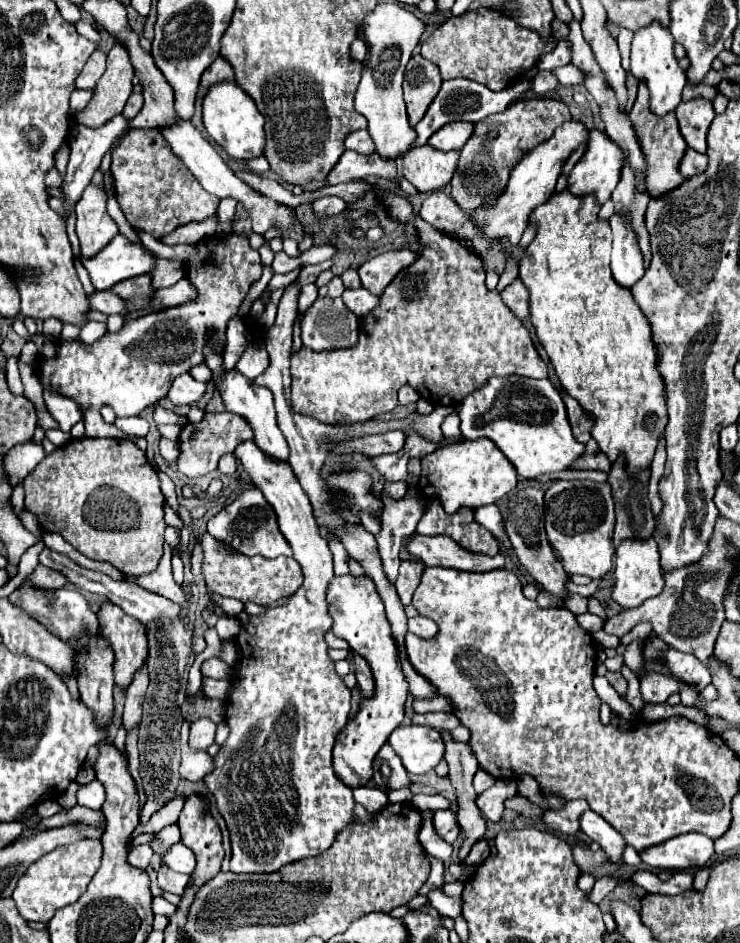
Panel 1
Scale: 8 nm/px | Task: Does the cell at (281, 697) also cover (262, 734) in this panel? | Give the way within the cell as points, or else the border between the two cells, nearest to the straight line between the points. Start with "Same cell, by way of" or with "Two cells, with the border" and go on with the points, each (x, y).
Same cell, by way of (268, 727), (263, 734)

